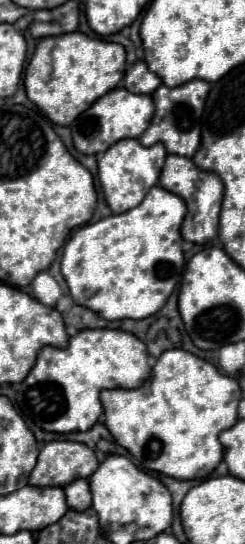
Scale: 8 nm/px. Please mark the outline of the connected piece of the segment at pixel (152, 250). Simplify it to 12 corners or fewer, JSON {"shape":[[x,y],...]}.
{"shape":[[154,185],[82,225],[61,273],[74,303],[146,319],[182,279],[186,203]]}

